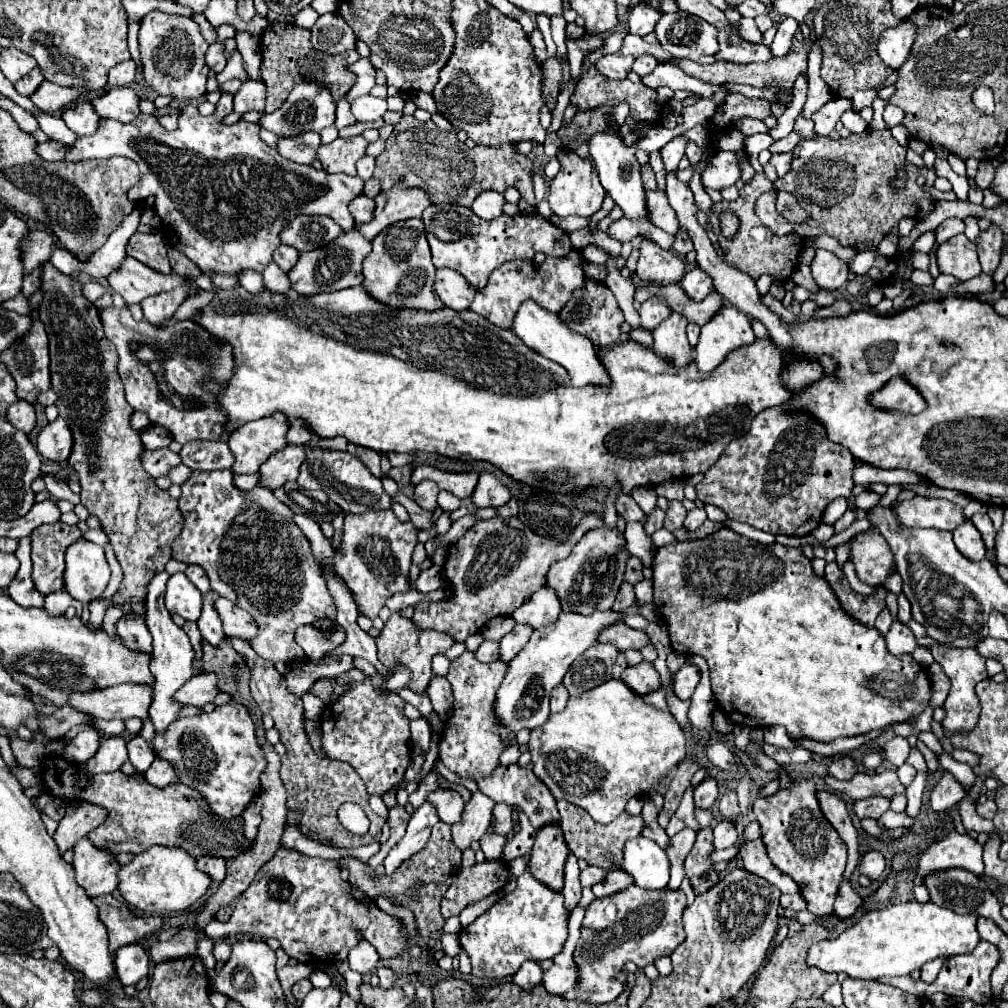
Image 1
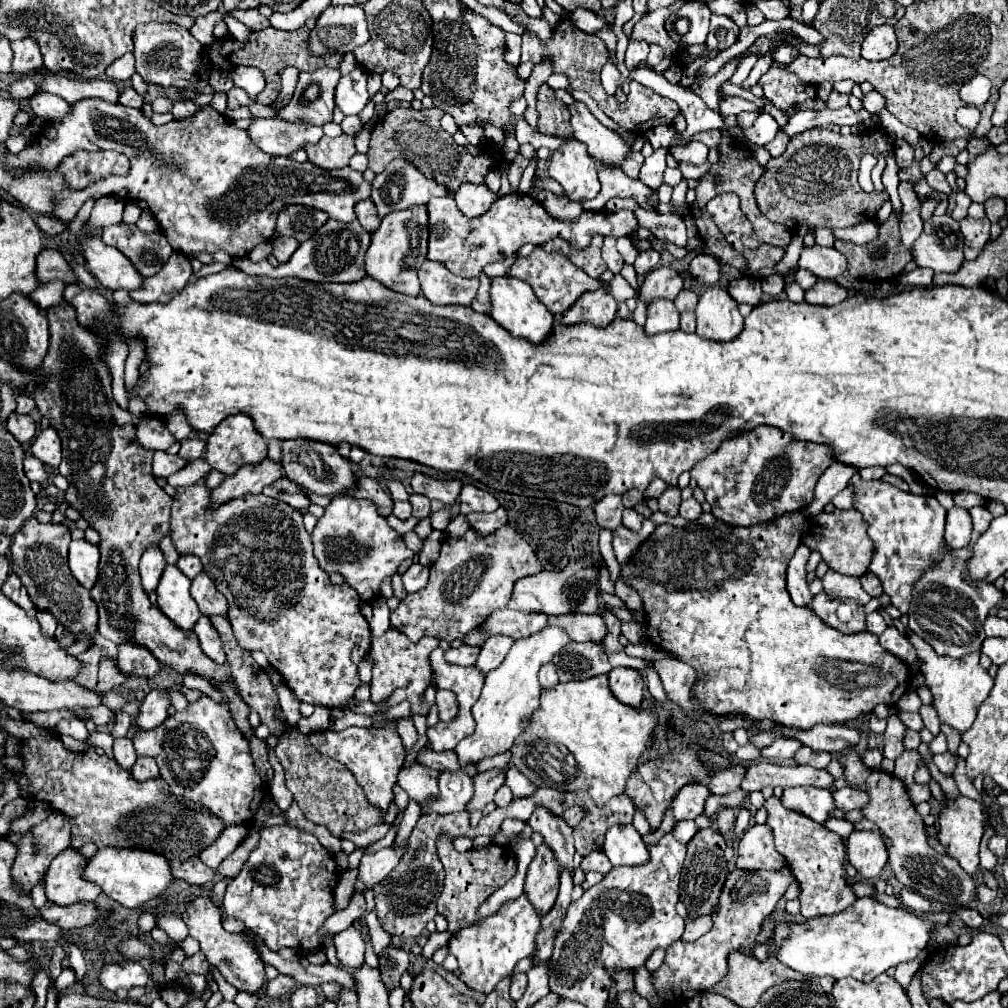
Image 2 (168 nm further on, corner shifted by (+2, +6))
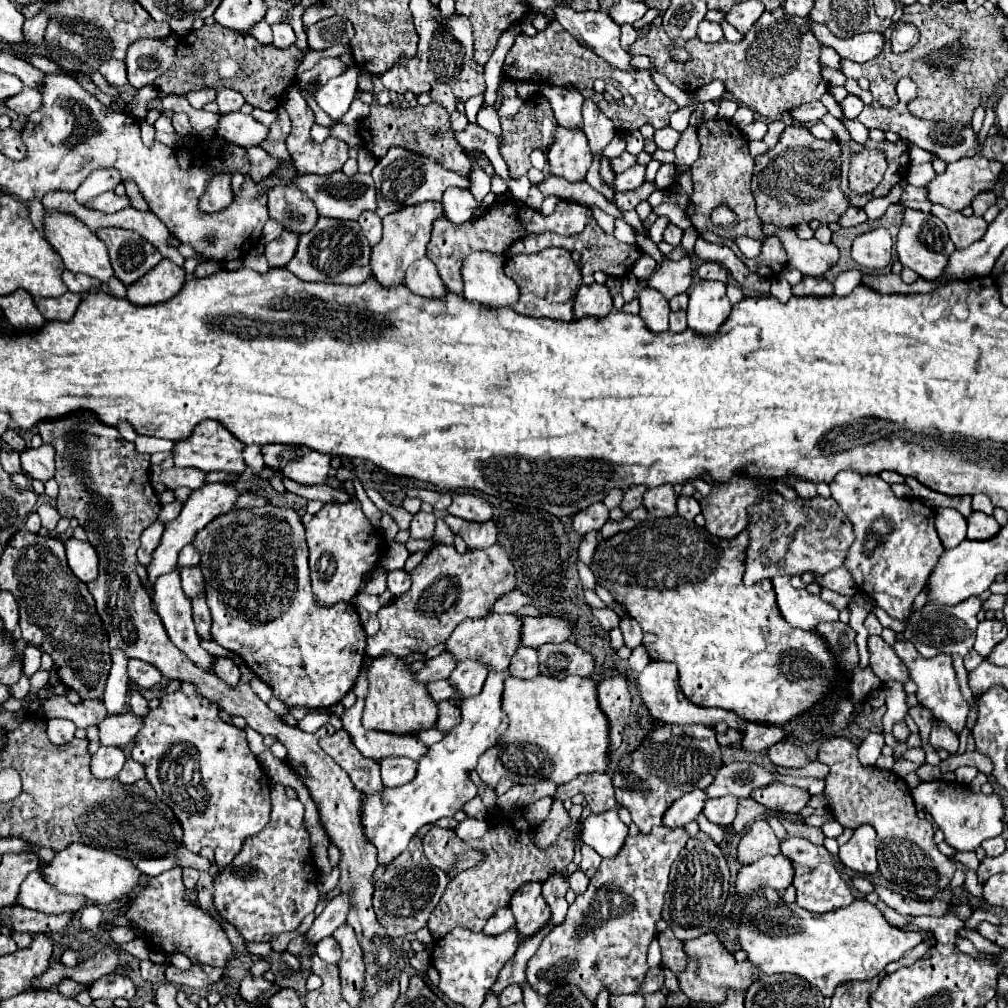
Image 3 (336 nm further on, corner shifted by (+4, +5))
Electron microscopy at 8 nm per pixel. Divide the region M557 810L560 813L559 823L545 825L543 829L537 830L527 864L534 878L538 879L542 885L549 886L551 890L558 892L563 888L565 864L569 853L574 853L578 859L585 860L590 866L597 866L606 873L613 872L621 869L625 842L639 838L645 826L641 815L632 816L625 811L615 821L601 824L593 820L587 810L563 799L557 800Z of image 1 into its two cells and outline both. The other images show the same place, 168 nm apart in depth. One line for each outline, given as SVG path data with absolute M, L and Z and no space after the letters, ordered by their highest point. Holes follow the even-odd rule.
M557 800L557 810L560 813L559 826L564 831L564 838L568 849L579 859L585 860L590 866L597 866L604 872L613 872L621 869L625 842L629 839L639 838L642 835L645 823L641 815L632 816L622 812L615 821L601 824L592 819L587 810L584 810L570 801Z
M559 824L545 825L537 830L532 845L528 865L534 878L551 890L560 892L563 888L566 859L571 850L568 849L564 831Z

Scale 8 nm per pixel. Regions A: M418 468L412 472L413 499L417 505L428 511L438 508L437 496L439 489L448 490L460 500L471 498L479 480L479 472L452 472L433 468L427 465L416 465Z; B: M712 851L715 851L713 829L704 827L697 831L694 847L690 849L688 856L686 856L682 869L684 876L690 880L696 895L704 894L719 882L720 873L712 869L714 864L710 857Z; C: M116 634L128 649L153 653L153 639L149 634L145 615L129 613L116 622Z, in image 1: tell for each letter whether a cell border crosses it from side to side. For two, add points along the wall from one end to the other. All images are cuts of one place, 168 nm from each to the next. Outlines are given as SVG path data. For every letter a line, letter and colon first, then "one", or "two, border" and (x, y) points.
A: two, border (415, 487), (422, 479), (426, 478), (431, 479), (439, 488)
B: one
C: one

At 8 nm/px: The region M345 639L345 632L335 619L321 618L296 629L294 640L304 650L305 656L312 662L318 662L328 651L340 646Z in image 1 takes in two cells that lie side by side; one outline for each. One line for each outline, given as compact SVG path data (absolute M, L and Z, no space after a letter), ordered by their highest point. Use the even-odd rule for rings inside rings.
M327 617L321 618L319 621L312 622L311 626L313 626L314 629L317 629L319 633L326 633L329 635L331 635L331 633L333 633L333 631L335 631L338 627L335 619Z
M305 624L296 629L294 640L304 650L305 656L312 662L318 662L328 651L340 646L345 639L342 627L337 627L331 635L319 633L313 626Z

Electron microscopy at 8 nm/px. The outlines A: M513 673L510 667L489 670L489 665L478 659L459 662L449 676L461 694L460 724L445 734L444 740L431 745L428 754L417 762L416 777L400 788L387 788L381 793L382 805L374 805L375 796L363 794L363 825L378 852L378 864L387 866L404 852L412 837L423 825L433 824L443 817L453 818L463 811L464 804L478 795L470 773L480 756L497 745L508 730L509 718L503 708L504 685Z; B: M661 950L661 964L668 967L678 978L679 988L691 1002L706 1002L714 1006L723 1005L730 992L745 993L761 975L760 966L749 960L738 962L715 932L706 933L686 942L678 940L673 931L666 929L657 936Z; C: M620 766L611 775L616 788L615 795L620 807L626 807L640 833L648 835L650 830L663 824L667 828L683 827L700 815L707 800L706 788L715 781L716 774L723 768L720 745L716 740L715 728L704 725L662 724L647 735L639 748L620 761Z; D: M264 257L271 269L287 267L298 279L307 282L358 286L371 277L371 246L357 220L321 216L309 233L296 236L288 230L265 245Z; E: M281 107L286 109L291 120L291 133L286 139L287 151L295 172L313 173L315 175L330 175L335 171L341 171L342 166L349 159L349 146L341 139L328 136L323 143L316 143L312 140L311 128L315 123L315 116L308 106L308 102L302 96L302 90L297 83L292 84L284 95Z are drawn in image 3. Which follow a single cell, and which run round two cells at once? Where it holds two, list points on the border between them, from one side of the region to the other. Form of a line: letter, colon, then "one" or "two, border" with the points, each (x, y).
A: two, border (489, 670), (481, 689), (476, 694), (462, 700)
B: two, border (684, 942), (684, 950), (690, 958), (690, 962), (678, 977)
C: two, border (705, 790), (697, 787), (680, 796), (663, 814), (663, 823)
D: two, border (299, 236), (295, 252), (286, 265)
E: one

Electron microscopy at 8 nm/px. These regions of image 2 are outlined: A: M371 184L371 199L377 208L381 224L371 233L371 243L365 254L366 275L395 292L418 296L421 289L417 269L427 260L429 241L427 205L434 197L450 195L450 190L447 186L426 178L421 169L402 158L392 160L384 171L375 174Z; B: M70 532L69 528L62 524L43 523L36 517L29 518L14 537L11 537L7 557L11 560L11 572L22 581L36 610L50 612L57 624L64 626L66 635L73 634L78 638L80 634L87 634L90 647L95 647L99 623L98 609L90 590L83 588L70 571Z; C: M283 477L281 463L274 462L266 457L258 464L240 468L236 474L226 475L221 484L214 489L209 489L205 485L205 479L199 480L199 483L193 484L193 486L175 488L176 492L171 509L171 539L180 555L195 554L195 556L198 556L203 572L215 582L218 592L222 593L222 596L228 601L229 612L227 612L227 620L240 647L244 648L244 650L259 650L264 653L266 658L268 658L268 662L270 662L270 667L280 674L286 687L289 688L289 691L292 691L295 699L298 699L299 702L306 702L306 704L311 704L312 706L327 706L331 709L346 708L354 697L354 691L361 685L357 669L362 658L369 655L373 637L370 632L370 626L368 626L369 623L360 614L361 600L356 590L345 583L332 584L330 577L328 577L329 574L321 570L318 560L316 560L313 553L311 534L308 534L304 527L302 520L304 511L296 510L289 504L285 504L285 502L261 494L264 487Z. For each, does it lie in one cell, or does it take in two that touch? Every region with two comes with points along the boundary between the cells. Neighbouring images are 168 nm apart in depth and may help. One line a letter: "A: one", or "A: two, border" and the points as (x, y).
A: two, border (426, 205), (419, 204), (401, 210), (394, 210), (381, 219)
B: one
C: two, border (210, 489), (210, 508), (248, 493), (260, 494)

